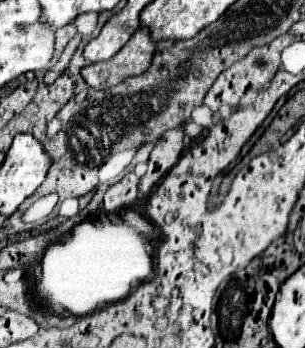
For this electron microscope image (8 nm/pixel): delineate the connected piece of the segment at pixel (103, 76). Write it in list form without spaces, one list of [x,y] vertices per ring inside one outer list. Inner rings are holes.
[[[142,26],[112,60],[88,64],[80,70],[80,74],[92,88],[106,90],[130,76],[138,76],[148,70],[154,52],[156,44],[150,40],[150,30]]]

